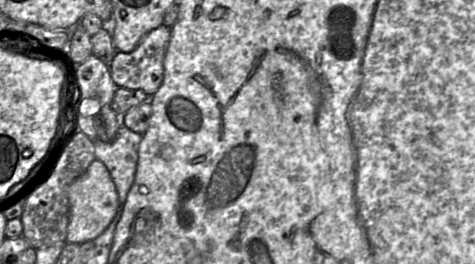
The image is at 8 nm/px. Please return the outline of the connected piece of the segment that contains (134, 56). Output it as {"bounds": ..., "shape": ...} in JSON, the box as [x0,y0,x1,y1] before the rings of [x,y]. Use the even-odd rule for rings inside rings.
{"bounds":[110,24,171,97],"shape":[[[161,24],[147,33],[131,52],[117,52],[110,64],[116,86],[140,89],[151,97],[163,81],[164,57],[171,27]]]}

